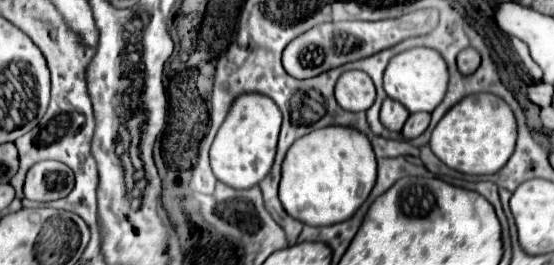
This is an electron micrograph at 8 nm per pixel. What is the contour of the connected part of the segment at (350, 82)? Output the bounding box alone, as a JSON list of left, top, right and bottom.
[335,71,375,111]

